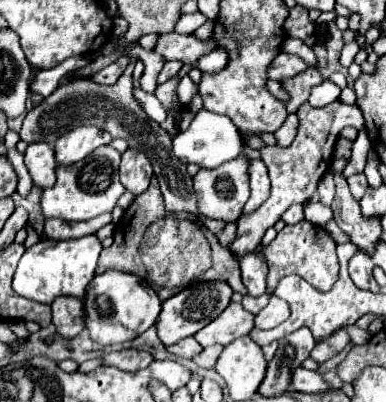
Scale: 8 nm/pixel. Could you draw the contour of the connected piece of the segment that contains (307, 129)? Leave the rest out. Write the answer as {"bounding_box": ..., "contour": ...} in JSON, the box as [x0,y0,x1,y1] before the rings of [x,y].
{"bounding_box":[229,101,365,255],"contour":[[[333,101],[321,109],[315,109],[309,103],[305,103],[303,107],[299,107],[297,115],[299,115],[299,133],[289,147],[275,145],[275,147],[261,149],[261,159],[267,165],[269,177],[271,177],[271,195],[257,211],[245,213],[237,219],[237,235],[235,235],[235,241],[229,243],[229,251],[233,255],[245,255],[255,251],[265,231],[271,225],[275,225],[293,203],[307,203],[311,195],[317,191],[319,179],[325,175],[325,171],[329,169],[333,161],[333,147],[335,147],[339,131],[347,125],[361,131],[365,123],[361,111],[355,105],[347,105],[341,101]]]}

